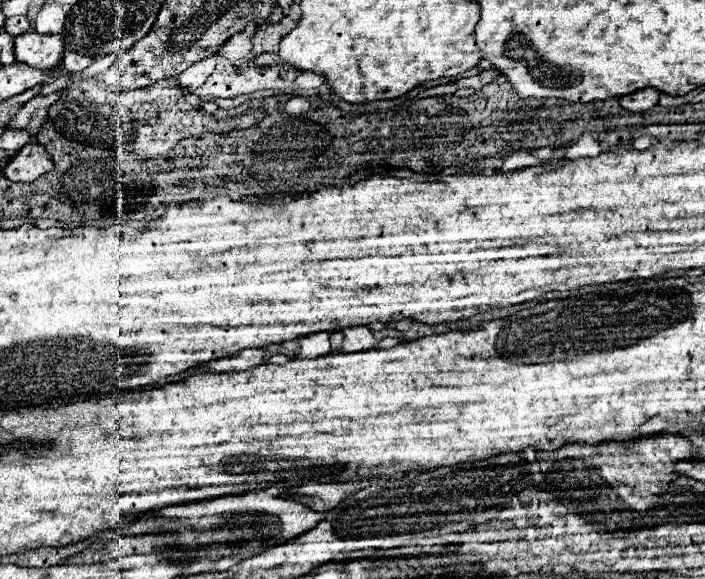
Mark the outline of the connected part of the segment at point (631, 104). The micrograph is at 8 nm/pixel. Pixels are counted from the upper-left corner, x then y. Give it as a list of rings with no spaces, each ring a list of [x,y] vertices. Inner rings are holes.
[[[643,88],[639,92],[621,96],[619,104],[629,112],[647,112],[657,104],[657,100],[659,100],[659,92],[655,88]]]

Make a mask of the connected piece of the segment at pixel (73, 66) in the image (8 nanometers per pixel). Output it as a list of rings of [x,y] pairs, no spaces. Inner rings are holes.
[[[71,50],[65,52],[65,60],[63,60],[67,72],[79,72],[79,70],[85,70],[91,62],[93,62],[91,56],[83,56],[83,54],[77,54],[77,52],[71,52]]]

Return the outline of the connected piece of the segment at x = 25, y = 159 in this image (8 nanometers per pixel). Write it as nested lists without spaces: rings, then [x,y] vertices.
[[[29,142],[17,152],[13,160],[9,160],[3,176],[7,176],[11,182],[33,182],[49,170],[53,170],[53,160],[47,150],[37,142]]]

